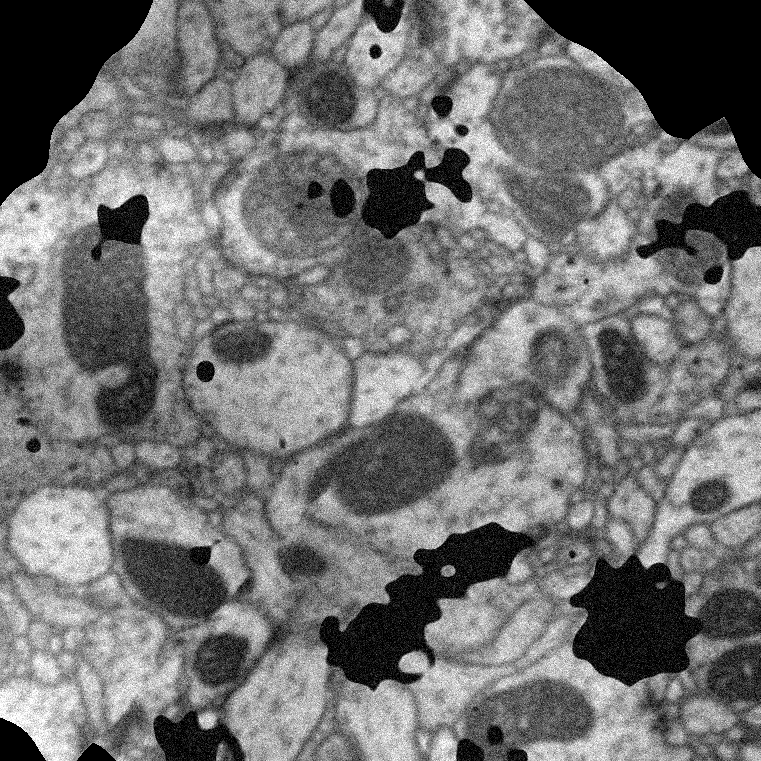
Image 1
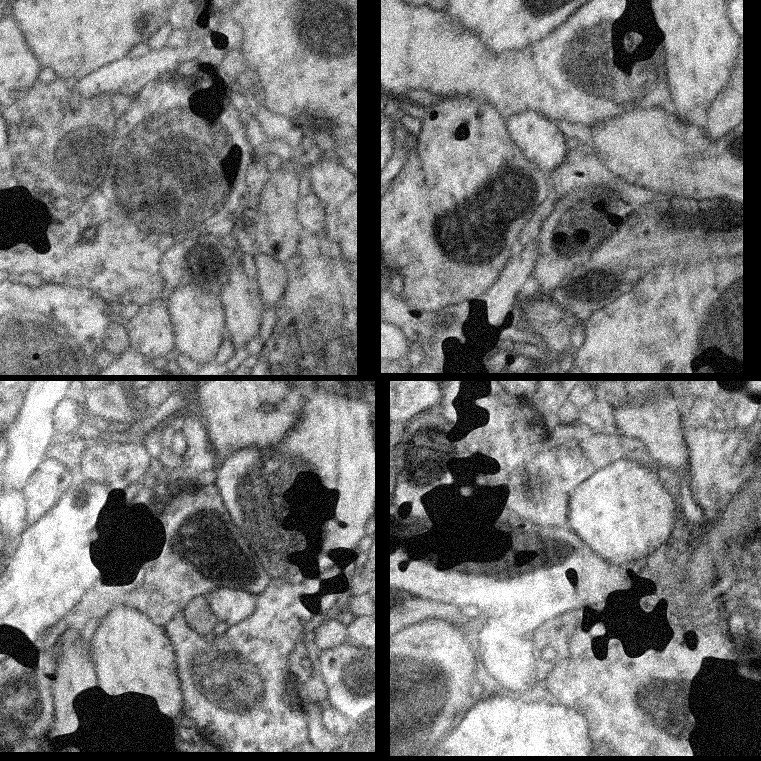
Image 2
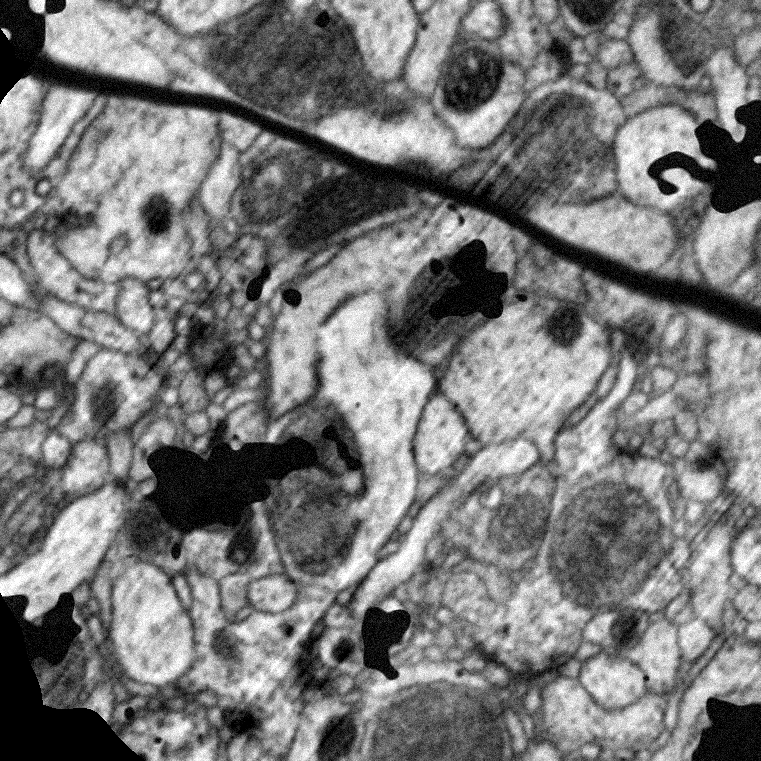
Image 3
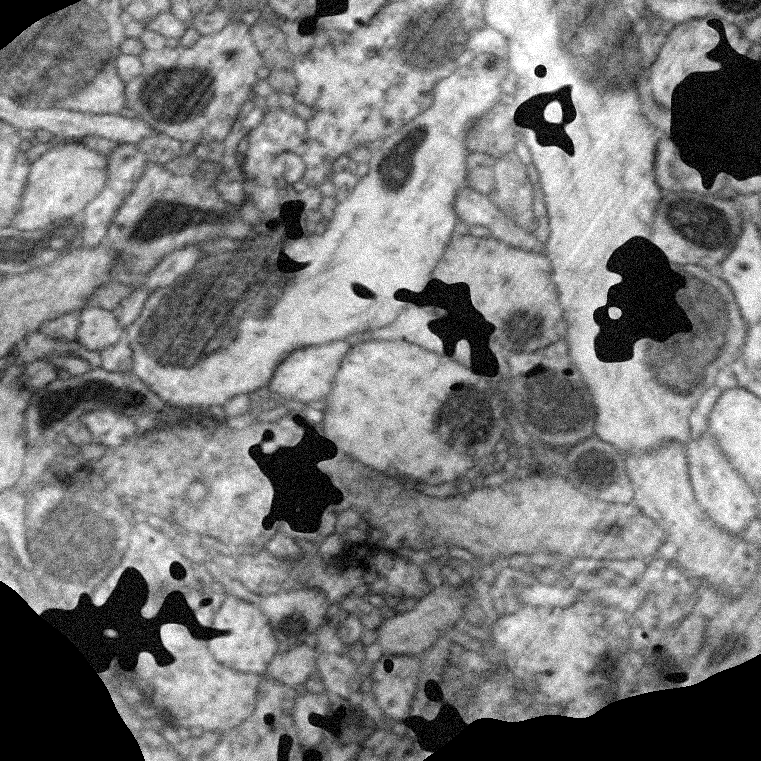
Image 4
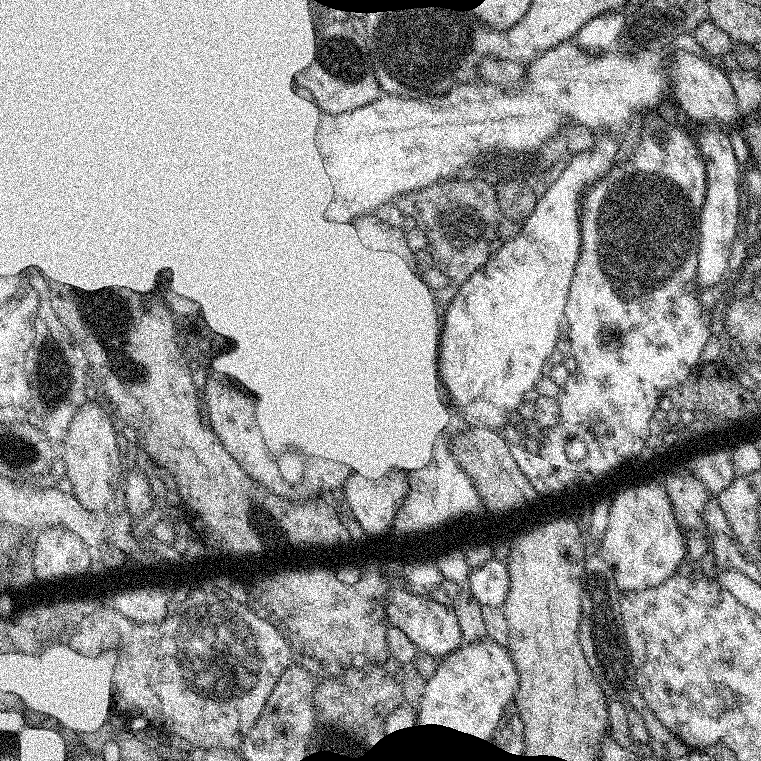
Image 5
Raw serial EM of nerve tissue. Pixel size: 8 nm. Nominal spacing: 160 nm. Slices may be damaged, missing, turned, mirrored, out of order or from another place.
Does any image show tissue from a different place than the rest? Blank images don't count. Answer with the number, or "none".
none

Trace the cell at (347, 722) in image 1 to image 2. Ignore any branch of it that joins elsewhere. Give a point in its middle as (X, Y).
(519, 575)

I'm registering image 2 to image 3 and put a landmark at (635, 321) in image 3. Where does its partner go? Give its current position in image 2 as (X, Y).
(599, 722)

